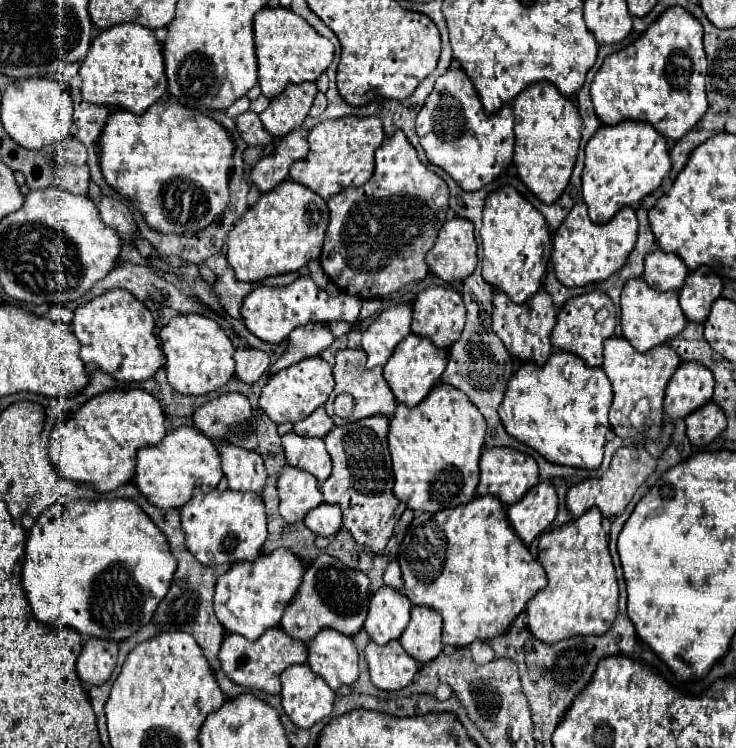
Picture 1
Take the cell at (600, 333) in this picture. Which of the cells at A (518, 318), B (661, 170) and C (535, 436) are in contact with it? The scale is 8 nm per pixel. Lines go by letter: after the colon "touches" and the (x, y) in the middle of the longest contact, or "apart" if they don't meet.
A: touches (551, 330)
B: apart
C: touches (577, 356)

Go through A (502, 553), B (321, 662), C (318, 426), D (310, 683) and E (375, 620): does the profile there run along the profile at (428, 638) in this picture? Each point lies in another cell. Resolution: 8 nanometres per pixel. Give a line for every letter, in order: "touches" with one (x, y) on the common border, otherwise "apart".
A: touches (440, 619)
B: apart
C: apart
D: apart
E: touches (408, 623)

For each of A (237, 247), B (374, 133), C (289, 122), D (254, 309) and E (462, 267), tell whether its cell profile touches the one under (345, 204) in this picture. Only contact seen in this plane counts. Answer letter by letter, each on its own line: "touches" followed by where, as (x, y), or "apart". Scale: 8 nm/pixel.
A: touches (326, 228)
B: touches (347, 187)
C: apart
D: touches (352, 295)
E: touches (431, 248)

